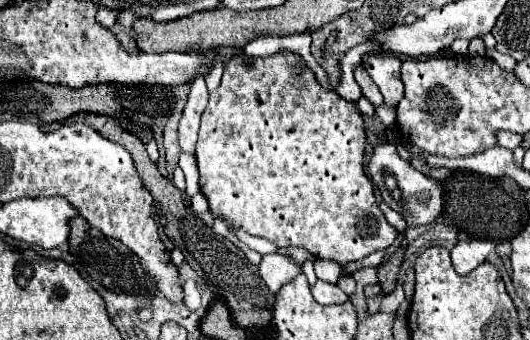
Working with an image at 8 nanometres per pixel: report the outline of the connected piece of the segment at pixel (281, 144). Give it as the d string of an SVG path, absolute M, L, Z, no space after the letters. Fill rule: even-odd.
M282 50L282 52L276 52L266 58L250 58L250 62L244 62L242 58L232 58L232 60L228 60L228 64L224 68L220 86L214 92L210 92L208 104L206 104L206 108L202 112L202 120L200 120L198 142L196 142L200 190L208 198L208 210L212 216L220 216L224 222L232 224L234 228L242 228L244 232L248 232L252 236L266 238L266 240L274 242L278 248L292 248L292 246L304 248L312 254L318 254L320 258L334 260L338 264L362 260L364 256L368 256L376 250L386 250L388 246L394 244L394 240L398 236L398 232L392 230L392 226L386 222L386 218L374 198L374 184L364 168L366 148L368 148L368 140L366 140L364 116L358 110L356 102L348 102L342 96L338 96L336 92L324 90L318 84L314 72L308 66L304 66L302 56Z

